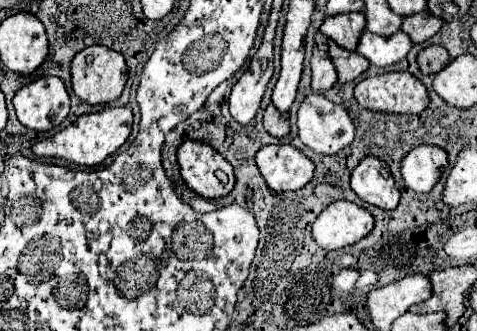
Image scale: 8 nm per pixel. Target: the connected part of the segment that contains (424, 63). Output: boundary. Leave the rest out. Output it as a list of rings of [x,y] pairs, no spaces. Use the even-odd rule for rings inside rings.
[[[427,46],[419,52],[417,64],[423,74],[437,74],[449,64],[449,52],[443,46]]]

